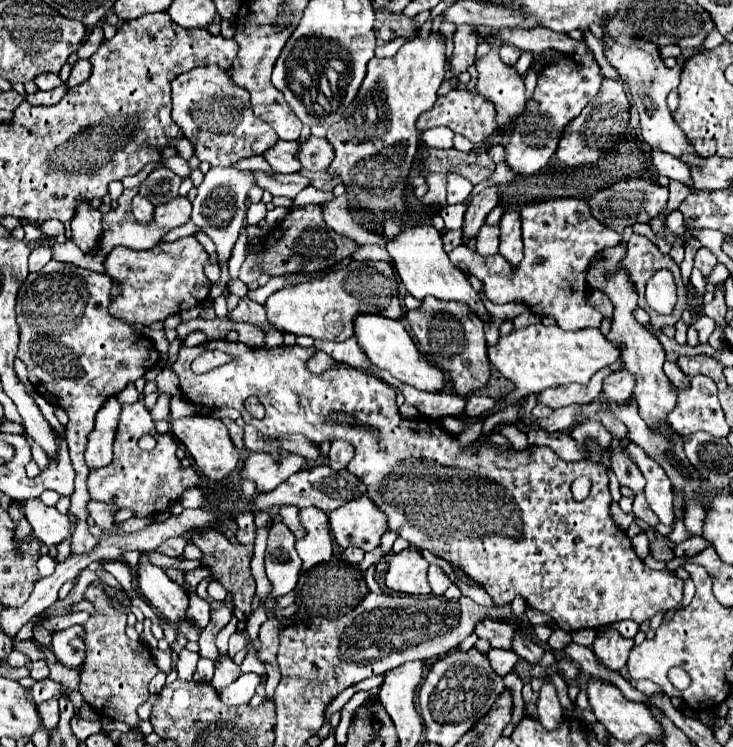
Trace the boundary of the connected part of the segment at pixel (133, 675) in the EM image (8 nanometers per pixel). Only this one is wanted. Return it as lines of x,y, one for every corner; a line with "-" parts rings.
93,585
87,587
85,591
85,599
91,601
97,609
95,615
91,615
91,619
83,625
87,635
85,635
85,663
81,667
81,685
79,685
79,691
83,693
85,701
93,707
97,714
103,718
123,721
127,723
133,731
137,731
137,725
139,725
139,715
137,715
137,709
139,705
143,705
147,699
149,699
149,683
155,675
157,675
157,665
153,663
153,657
151,657
151,649
141,643
141,641
131,641
127,635
125,635
125,613
113,609
109,605
109,599
105,597
105,593

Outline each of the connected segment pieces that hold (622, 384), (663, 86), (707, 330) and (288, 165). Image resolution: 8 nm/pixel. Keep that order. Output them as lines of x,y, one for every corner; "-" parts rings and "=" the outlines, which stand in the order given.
625,369
623,371
615,371
603,381
603,395
609,401
623,401
623,399
631,397
633,387
635,387
633,375
629,375
=
605,35
603,41
609,47
609,51
605,51
607,61
619,71
621,79
625,81
625,89
629,91
633,103
637,105
637,111
639,111
639,117
641,117
643,141
651,149
661,149
661,151
677,157
677,159
681,159
683,155
695,155
691,143
687,143
687,139
683,135
683,129
679,125
675,125
673,113
669,111
667,101
665,101
667,93
677,89
681,69
679,67
675,67
675,69
665,67
661,57
659,57
659,47
653,45
653,43
637,41
637,45
623,47
623,45
615,43
615,41
611,41
607,35
=
699,313
699,315
697,315
697,319
695,319
693,326
697,331
699,331
699,341
701,341
701,343
707,343
709,335
711,335
711,333
713,333
713,329
715,329
713,319
711,319
711,317
707,317
705,313
=
277,141
277,145
265,151
265,159
273,167
275,173
297,173
301,171
299,159
295,159
295,151
299,151
297,141

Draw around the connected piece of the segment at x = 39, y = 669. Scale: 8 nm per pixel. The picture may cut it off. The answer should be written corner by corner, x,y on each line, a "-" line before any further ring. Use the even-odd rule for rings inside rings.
43,660
33,661
30,663
29,667
30,667
30,676
34,680
43,679
43,674
47,674
47,677
49,676
48,665

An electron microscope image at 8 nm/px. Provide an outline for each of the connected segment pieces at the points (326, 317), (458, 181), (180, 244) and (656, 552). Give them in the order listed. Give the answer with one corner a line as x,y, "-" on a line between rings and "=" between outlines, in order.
353,261
347,269
329,273
321,281
307,281
275,291
265,303
265,313
281,331
311,335
315,339
345,341
353,335
353,317
359,313
379,313
389,319
401,319
395,269
389,261
=
457,171
447,173
447,203
455,205
467,199
467,195
473,191
473,183
469,179
463,179
=
183,237
173,243
159,243
145,251
129,247
113,247
105,257
105,273
121,283
121,295
109,305
109,313
125,323
151,325
165,321
169,315
177,315
185,309
201,305
213,287
205,277
203,267
209,263
209,253
199,245
195,237
=
657,539
655,543
651,543
651,555
655,557
655,559
659,559
659,561
671,561
673,557
675,557
675,553
673,553
673,545
667,541
667,539

